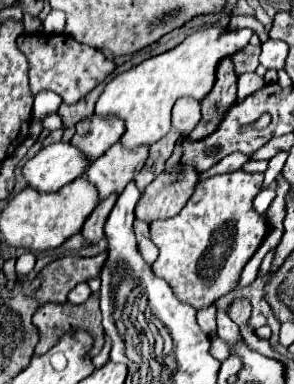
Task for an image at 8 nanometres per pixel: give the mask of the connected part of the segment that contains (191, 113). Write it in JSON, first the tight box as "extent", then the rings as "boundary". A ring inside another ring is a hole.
{"extent":[172,98,200,134],"boundary":[[[180,98],[172,108],[172,126],[186,134],[192,132],[200,120],[200,102],[192,98]]]}

